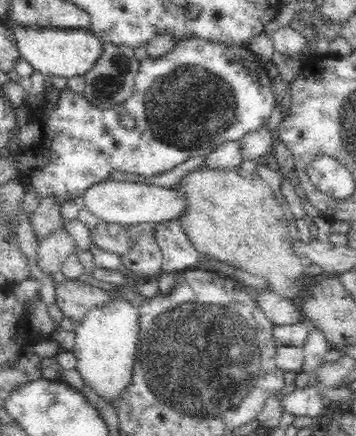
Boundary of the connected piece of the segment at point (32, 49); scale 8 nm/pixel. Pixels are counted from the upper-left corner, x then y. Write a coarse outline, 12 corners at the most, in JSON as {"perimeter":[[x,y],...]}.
{"perimeter":[[17,25],[21,57],[44,75],[83,76],[104,42],[89,28]]}

